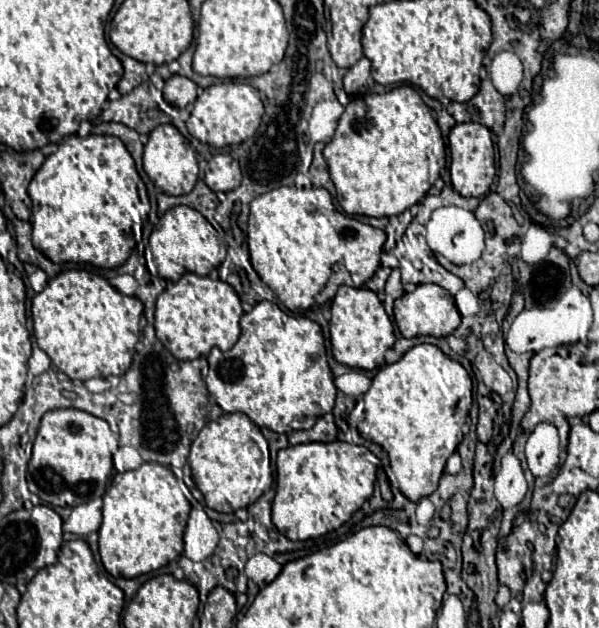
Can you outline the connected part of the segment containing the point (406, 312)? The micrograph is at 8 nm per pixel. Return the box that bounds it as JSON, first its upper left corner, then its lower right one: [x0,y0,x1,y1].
[395,284,461,338]

